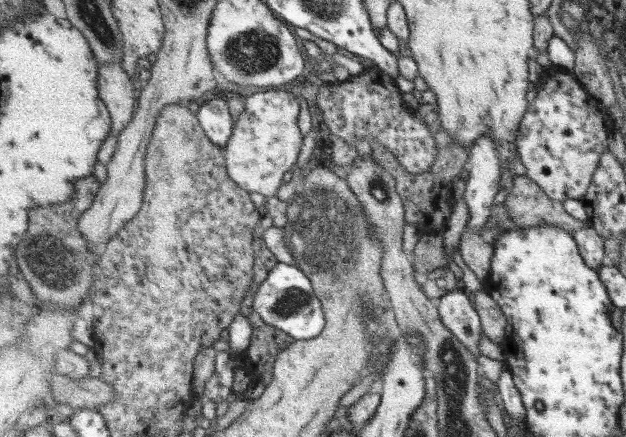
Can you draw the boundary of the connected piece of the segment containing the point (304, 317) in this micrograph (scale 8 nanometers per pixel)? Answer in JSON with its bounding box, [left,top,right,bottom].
[253,262,326,339]

